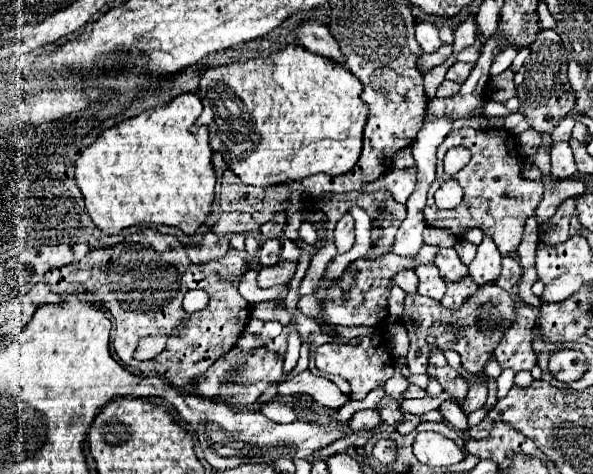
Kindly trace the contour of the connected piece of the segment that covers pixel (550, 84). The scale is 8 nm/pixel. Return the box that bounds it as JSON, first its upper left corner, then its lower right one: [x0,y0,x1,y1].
[514,31,574,133]

